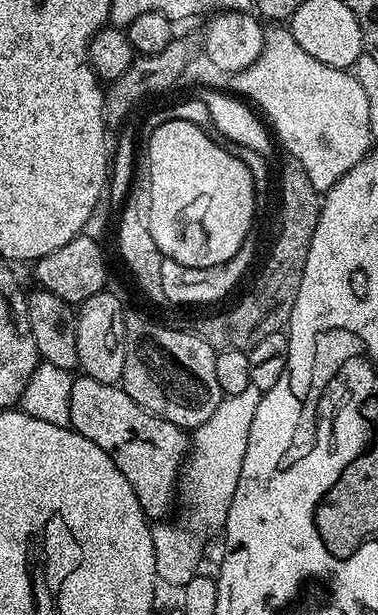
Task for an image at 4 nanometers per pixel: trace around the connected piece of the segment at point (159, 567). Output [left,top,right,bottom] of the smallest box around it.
[151,390,262,590]

